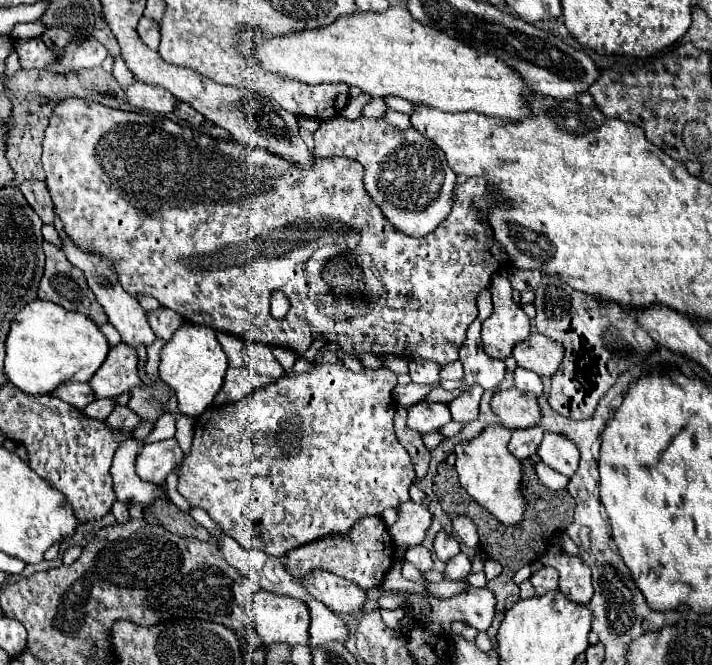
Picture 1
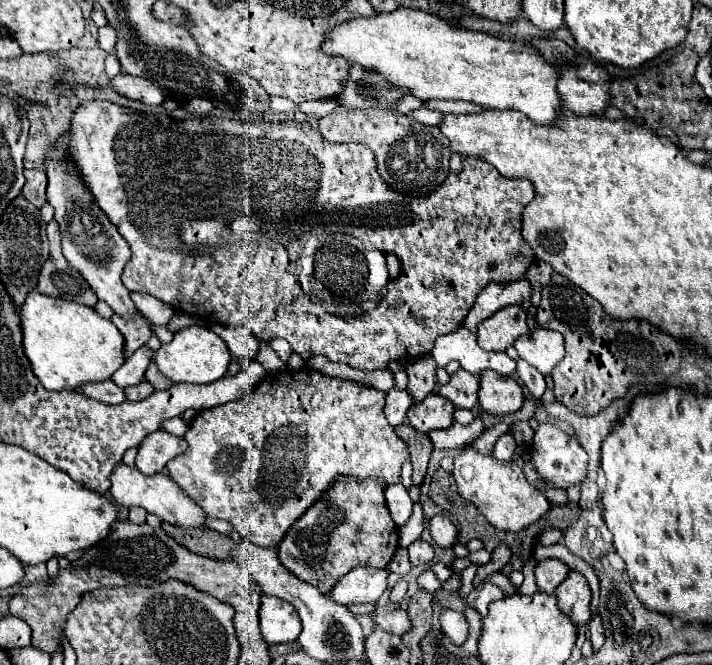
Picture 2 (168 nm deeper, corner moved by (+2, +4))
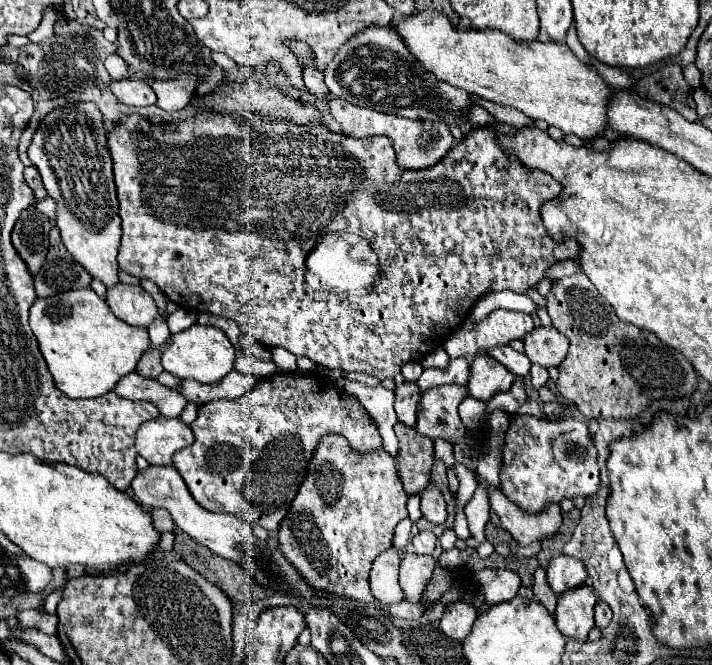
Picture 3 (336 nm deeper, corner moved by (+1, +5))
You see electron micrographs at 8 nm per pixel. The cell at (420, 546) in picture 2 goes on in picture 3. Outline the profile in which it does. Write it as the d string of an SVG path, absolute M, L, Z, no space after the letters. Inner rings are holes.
M429 530L415 534L413 540L411 540L411 544L413 544L413 548L415 548L417 554L431 554L435 550L435 542L437 542L437 538Z

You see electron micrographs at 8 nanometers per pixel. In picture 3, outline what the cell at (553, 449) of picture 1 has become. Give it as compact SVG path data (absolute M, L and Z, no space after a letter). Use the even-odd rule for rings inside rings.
M515 414L509 420L503 442L501 460L501 490L519 508L537 514L549 504L559 504L563 498L593 496L599 492L599 464L597 448L587 424L575 416L561 420L541 420L535 416Z

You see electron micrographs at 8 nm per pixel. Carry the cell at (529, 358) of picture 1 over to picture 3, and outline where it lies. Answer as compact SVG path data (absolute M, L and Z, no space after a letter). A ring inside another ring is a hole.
M553 326L535 328L525 336L523 342L529 360L543 368L559 366L565 360L569 350L569 340L563 334L559 334Z

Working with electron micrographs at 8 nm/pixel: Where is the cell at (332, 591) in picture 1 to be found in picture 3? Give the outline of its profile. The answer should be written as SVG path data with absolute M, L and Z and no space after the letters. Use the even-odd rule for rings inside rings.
M393 546L373 562L369 586L375 600L381 604L395 604L405 600L405 594L399 586L399 562L401 554Z

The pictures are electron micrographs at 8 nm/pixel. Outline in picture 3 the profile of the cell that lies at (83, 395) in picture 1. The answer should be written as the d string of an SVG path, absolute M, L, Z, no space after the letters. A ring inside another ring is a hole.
M131 372L125 378L121 378L121 382L115 388L115 394L129 400L147 400L159 408L161 416L167 418L179 418L181 410L187 404L187 400L177 390L171 390L159 380L145 378L137 372Z

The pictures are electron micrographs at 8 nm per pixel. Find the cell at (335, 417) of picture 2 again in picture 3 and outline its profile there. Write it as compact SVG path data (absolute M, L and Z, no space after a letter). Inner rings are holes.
M311 372L271 374L261 378L255 388L251 388L239 400L211 400L199 408L195 422L191 422L191 430L195 434L195 442L173 456L173 464L183 476L191 496L205 510L235 514L271 532L279 528L279 522L287 514L321 436L327 432L343 434L351 448L359 452L373 450L381 444L381 434L375 420L365 412L365 408L361 408L357 398L341 392L325 376Z

